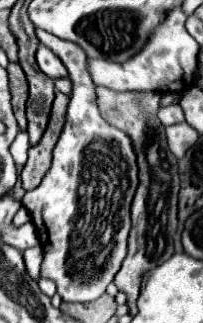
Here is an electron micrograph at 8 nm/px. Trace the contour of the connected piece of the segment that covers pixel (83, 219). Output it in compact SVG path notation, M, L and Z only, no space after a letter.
M37 28L35 34L41 44L51 48L61 58L61 62L69 70L69 80L73 90L71 90L71 102L67 110L65 128L59 136L59 142L53 148L51 168L41 180L41 184L23 196L23 206L31 214L31 220L39 234L39 242L45 250L41 276L51 278L57 284L57 292L63 298L63 302L93 302L101 294L105 294L109 282L119 272L121 262L127 254L127 236L131 228L129 206L131 206L135 188L139 184L135 152L127 136L119 132L117 128L107 126L107 122L99 116L99 110L95 104L95 84L87 70L85 52L77 44L59 40L57 36L51 36L49 32L43 32L41 28Z

